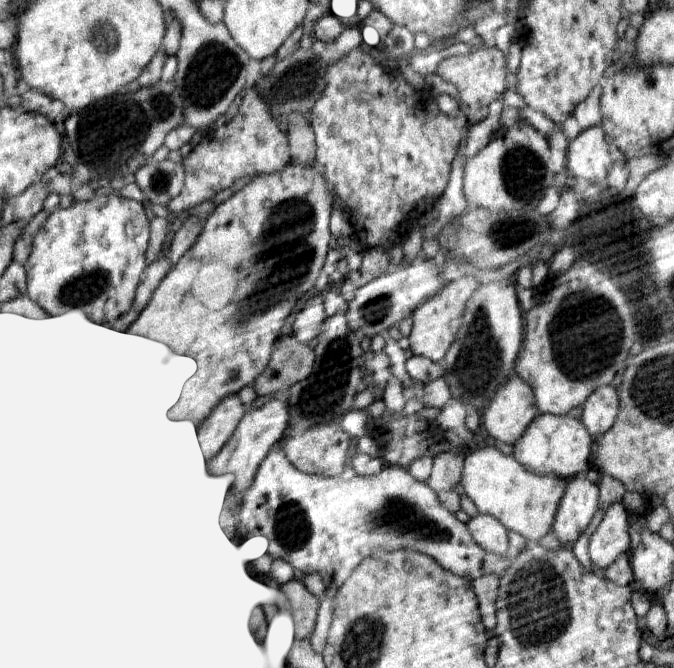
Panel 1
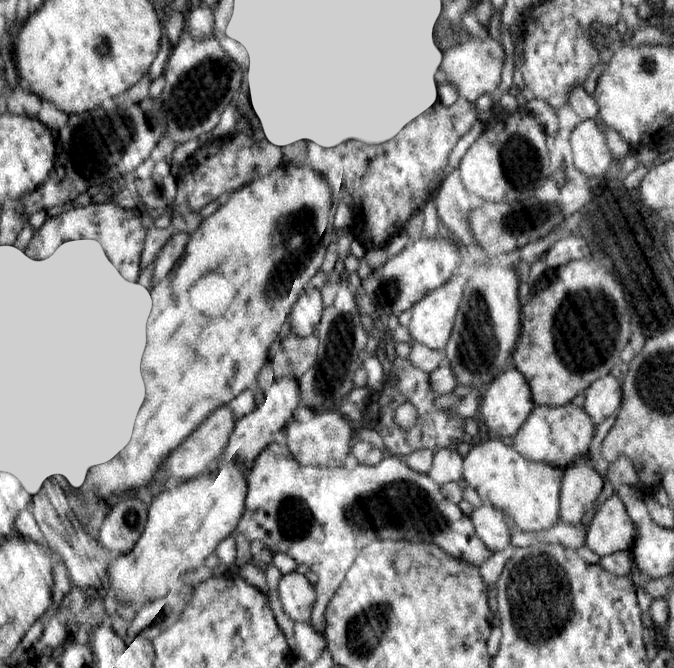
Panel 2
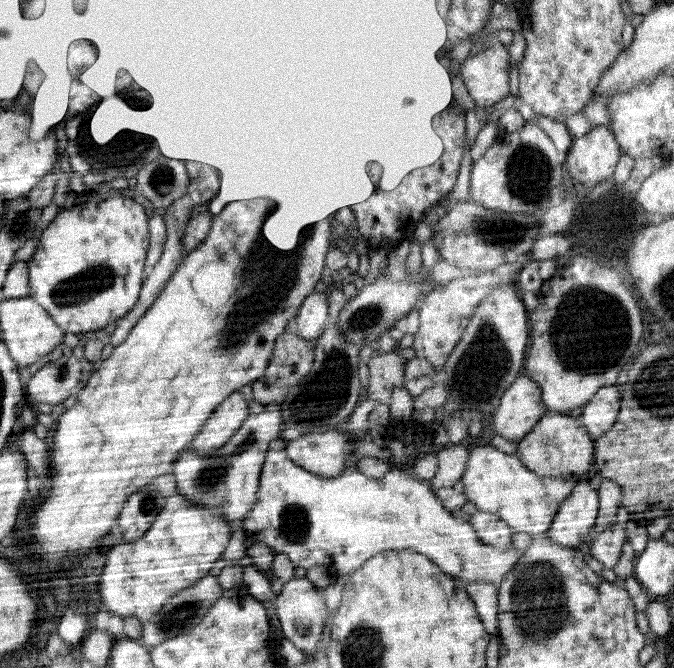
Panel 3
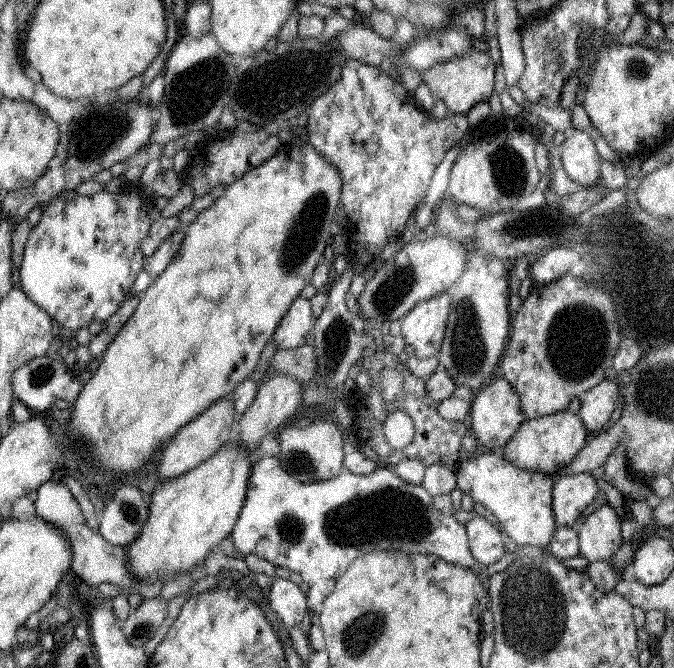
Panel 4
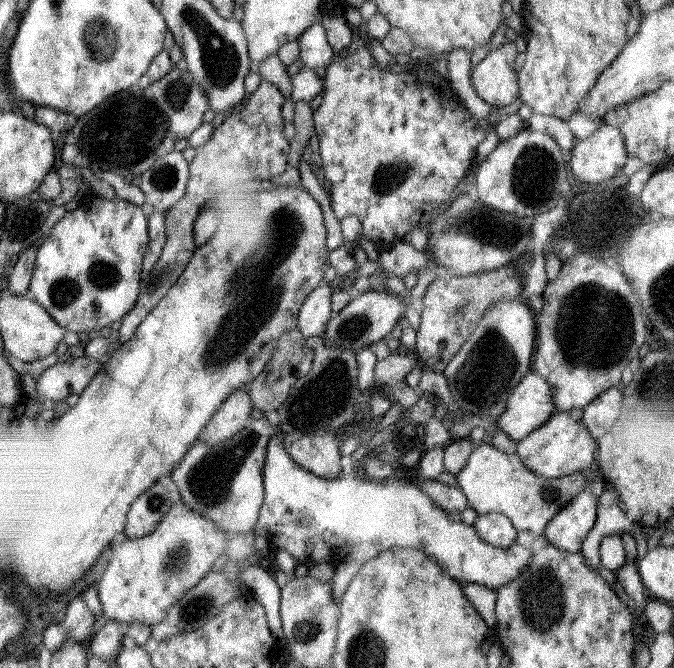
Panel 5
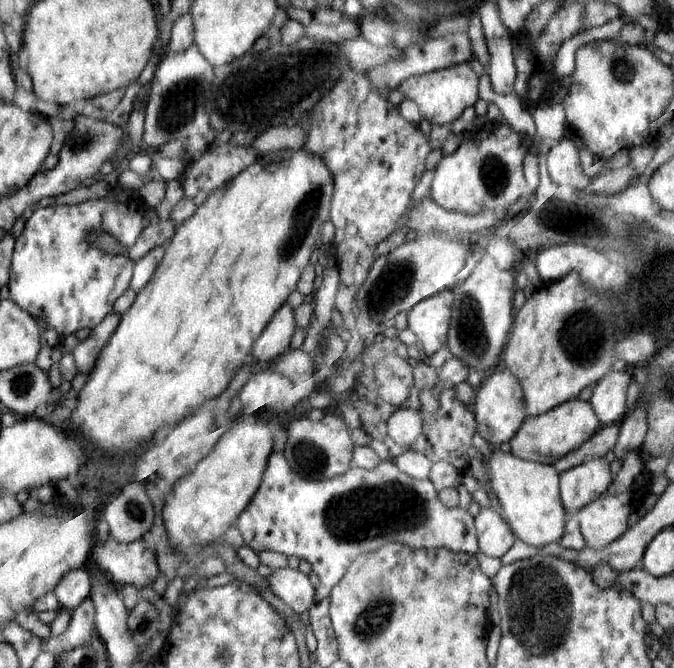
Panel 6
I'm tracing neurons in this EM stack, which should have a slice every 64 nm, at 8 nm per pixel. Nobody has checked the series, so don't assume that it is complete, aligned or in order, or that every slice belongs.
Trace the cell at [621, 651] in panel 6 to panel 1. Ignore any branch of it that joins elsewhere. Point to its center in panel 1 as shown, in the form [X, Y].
[569, 641]

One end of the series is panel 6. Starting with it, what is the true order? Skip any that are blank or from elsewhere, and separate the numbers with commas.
6, 4, 2, 1, 3, 5

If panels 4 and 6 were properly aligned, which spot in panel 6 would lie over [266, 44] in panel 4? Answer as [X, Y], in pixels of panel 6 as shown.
[256, 51]

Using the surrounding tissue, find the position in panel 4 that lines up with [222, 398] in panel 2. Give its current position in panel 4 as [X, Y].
[226, 389]

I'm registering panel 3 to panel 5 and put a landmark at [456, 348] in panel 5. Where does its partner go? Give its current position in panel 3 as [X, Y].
[456, 348]

